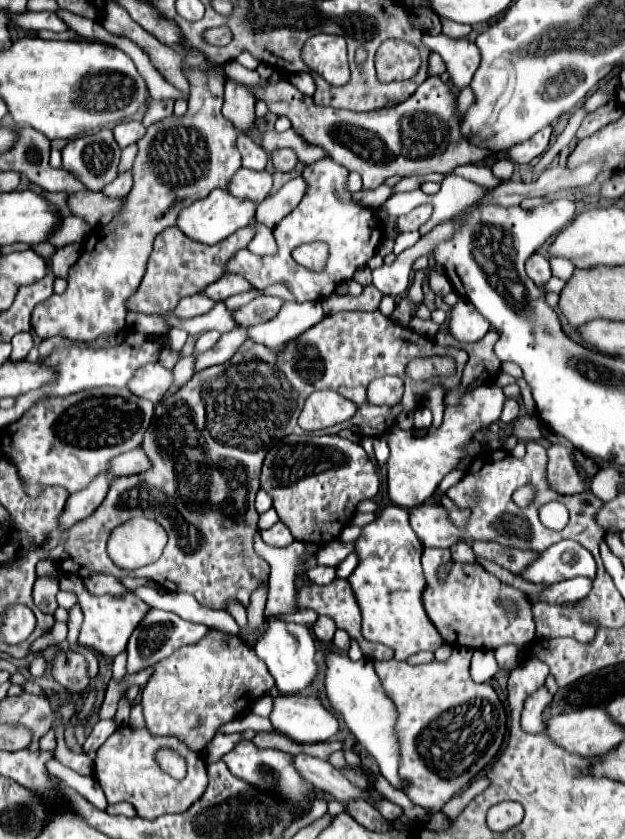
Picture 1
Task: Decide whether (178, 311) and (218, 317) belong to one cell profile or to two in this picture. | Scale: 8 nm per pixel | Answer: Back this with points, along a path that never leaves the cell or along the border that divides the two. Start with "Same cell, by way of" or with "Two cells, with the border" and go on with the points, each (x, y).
Two cells, with the border (168, 313), (179, 319), (193, 319), (201, 316), (201, 314), (205, 314), (205, 312), (210, 312), (217, 302)

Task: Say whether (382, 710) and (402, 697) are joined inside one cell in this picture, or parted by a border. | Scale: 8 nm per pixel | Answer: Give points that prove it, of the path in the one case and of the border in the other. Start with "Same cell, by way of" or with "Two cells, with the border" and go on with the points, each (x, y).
Two cells, with the border (374, 662), (381, 686), (389, 700), (393, 701), (397, 711), (397, 721), (394, 729), (396, 729), (400, 752), (398, 773), (402, 778), (403, 787)

